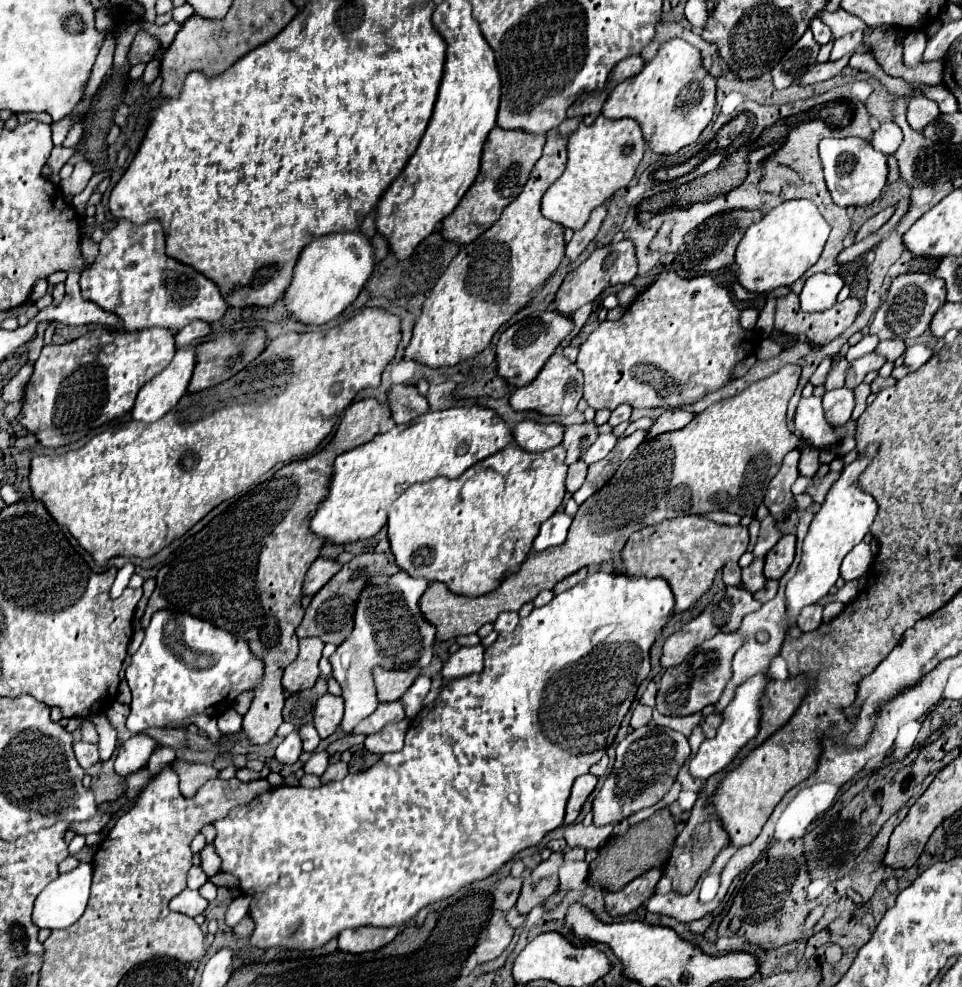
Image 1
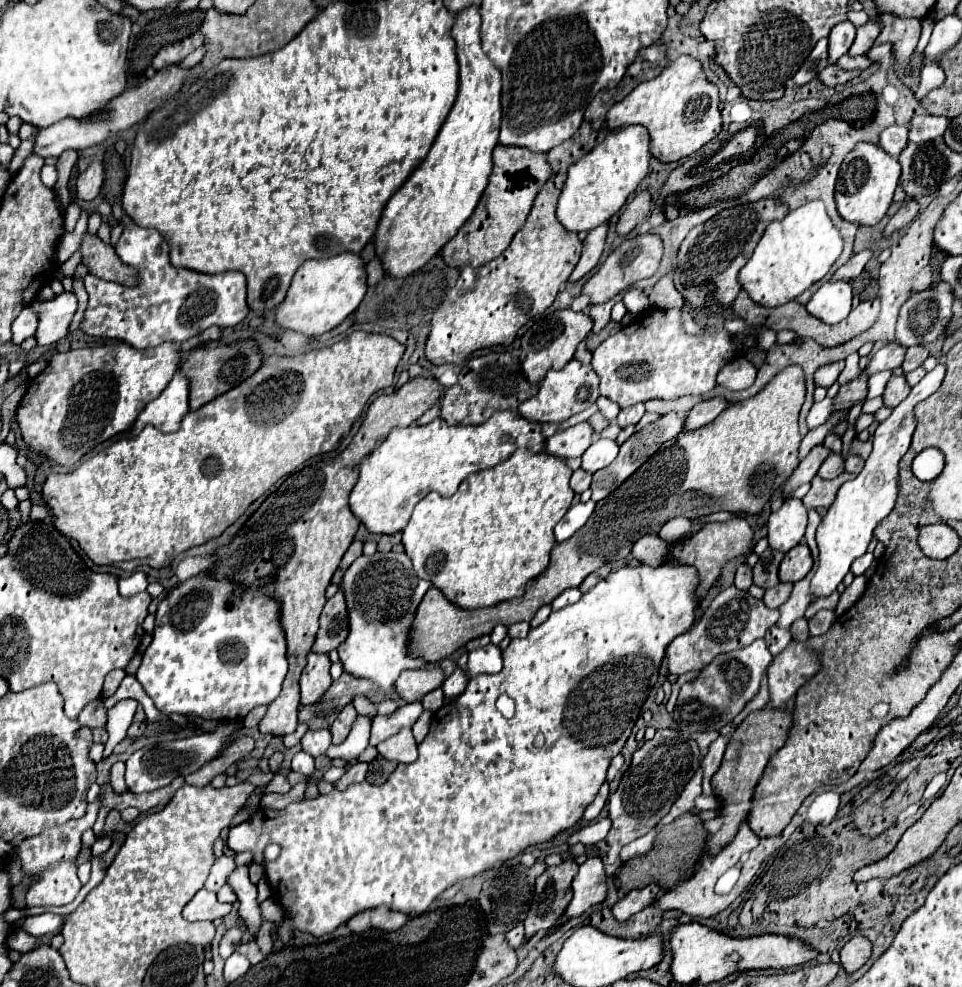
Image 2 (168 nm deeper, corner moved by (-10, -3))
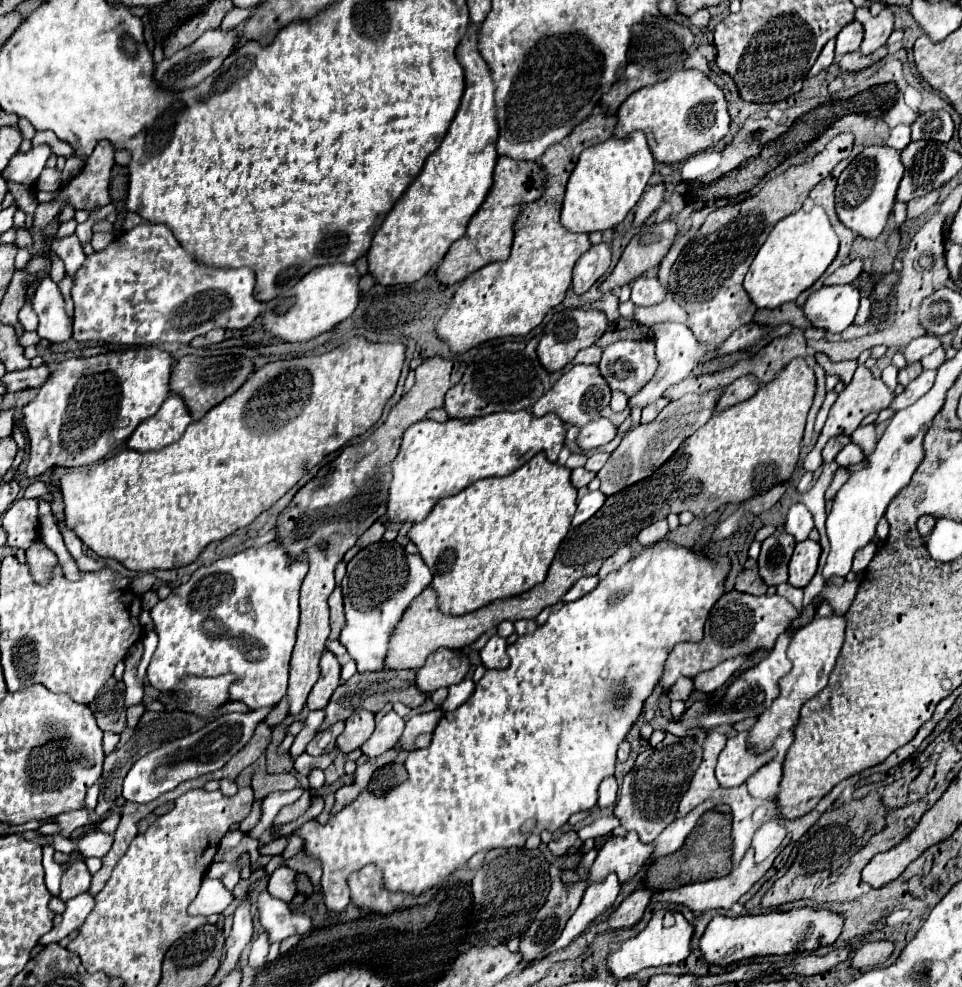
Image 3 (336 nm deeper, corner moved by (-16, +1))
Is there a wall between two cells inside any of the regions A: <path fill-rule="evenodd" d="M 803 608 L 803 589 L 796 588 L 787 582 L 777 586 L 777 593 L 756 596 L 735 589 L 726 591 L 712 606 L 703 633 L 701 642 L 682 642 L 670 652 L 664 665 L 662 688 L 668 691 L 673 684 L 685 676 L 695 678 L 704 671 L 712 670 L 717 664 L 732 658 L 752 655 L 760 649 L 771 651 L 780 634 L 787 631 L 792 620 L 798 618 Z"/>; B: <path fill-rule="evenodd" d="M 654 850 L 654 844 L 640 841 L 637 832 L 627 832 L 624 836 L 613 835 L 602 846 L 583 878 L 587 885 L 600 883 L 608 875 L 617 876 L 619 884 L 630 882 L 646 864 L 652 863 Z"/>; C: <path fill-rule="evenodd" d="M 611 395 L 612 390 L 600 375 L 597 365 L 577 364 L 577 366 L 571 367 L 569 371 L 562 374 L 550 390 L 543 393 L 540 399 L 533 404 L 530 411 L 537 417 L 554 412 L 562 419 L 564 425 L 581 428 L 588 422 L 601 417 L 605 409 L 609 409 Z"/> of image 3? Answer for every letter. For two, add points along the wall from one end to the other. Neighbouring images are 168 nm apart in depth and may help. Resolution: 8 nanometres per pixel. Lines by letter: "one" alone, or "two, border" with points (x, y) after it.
A: two, border (776, 593), (788, 601), (799, 610)
B: one
C: one

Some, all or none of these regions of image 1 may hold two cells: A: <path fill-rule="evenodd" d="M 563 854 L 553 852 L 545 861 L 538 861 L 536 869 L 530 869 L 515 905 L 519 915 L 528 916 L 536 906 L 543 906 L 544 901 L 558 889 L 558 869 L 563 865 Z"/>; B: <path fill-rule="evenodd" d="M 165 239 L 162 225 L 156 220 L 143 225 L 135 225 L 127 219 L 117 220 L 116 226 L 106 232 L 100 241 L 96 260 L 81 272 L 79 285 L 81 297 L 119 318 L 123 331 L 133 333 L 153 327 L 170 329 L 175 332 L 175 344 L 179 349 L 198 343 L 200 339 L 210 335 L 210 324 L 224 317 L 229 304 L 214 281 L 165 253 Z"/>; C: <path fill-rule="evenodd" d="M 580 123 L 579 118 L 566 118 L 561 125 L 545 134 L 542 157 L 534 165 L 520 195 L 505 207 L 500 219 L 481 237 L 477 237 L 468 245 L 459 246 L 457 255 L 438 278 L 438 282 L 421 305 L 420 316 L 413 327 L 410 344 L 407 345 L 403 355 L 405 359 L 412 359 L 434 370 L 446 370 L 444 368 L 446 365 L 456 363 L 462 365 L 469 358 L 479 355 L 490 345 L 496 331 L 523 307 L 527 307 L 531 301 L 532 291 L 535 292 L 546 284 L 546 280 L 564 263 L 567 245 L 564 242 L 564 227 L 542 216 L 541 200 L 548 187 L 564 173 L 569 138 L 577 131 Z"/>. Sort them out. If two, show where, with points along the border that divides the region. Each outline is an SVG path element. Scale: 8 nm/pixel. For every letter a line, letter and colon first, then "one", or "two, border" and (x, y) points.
A: one
B: two, border (209, 324), (203, 320), (195, 319), (175, 332)
C: one

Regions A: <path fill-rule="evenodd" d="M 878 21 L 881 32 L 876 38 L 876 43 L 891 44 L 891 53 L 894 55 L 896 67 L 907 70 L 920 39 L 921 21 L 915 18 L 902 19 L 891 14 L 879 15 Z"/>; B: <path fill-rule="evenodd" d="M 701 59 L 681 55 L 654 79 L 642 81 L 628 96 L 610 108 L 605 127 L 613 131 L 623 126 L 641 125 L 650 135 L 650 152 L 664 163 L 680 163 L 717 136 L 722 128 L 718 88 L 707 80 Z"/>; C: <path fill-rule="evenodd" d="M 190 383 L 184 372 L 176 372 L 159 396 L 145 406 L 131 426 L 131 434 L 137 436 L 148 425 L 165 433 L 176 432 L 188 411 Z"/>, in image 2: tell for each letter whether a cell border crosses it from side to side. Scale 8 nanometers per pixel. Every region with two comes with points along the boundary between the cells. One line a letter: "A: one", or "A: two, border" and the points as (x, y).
A: one
B: one
C: one

